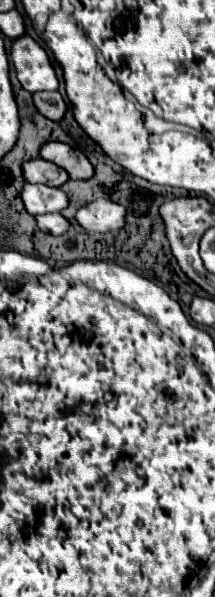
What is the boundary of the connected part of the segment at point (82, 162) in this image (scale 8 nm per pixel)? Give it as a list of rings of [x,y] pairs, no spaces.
[[[46,143],[44,149],[40,151],[40,157],[64,167],[70,179],[92,179],[94,177],[94,167],[88,161],[88,157],[80,149],[74,149],[66,143]]]

